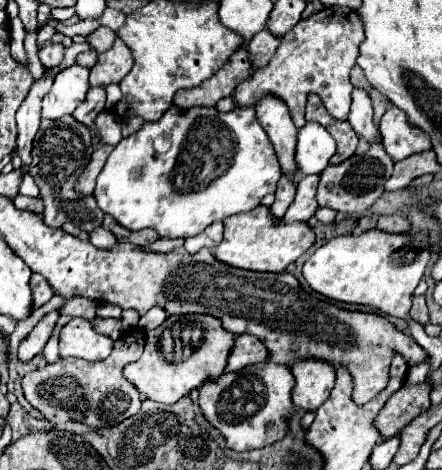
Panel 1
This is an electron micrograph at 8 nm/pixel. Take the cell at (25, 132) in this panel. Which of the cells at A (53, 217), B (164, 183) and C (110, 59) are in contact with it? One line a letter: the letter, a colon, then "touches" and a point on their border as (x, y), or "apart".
A: touches (32, 145)
B: apart
C: apart

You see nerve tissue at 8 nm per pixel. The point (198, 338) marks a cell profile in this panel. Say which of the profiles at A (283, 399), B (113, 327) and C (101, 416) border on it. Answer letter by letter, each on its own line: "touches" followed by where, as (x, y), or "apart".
A: touches (210, 380)
B: apart
C: touches (132, 362)

